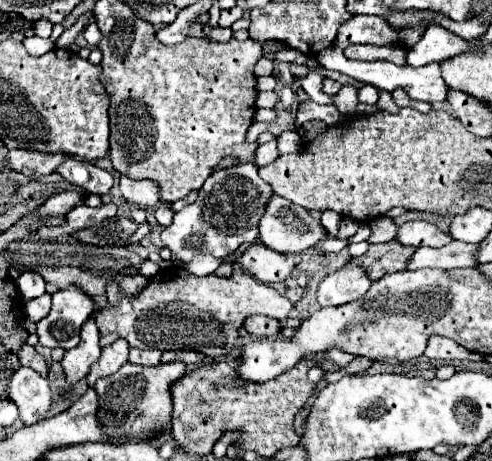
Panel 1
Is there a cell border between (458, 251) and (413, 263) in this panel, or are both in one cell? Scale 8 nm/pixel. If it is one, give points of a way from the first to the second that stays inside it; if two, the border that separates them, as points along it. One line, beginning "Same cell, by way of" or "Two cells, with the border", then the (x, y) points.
Same cell, by way of (435, 254)

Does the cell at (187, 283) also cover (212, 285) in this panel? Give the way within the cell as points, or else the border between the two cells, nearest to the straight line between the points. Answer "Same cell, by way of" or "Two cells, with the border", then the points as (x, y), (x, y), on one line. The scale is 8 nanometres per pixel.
Same cell, by way of (199, 283)

